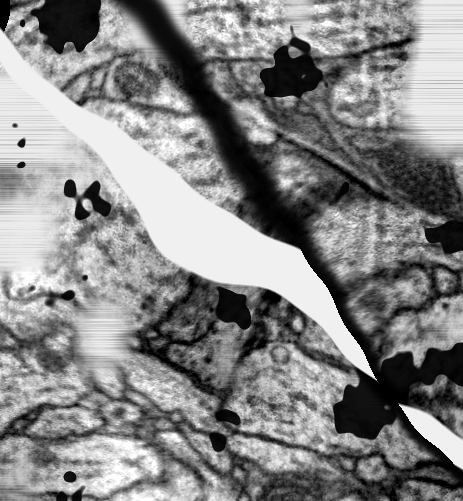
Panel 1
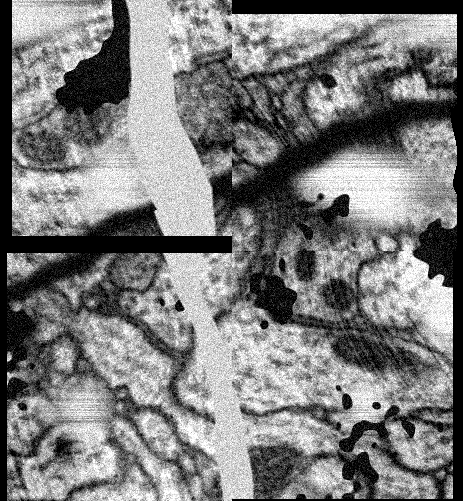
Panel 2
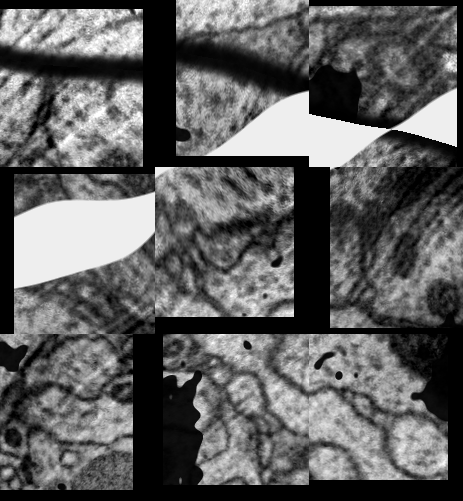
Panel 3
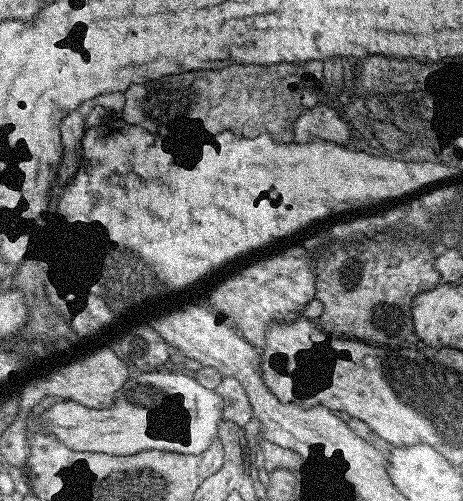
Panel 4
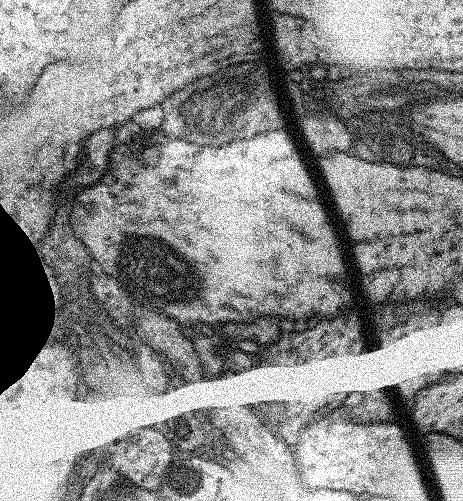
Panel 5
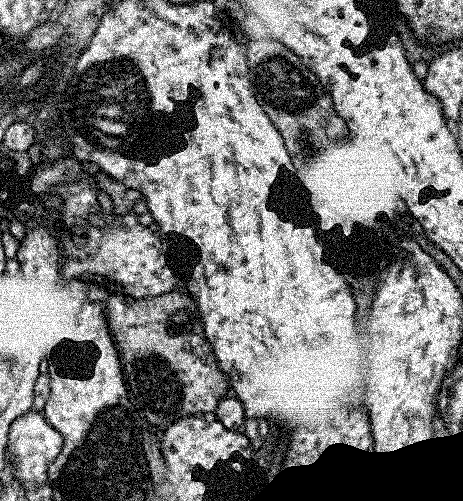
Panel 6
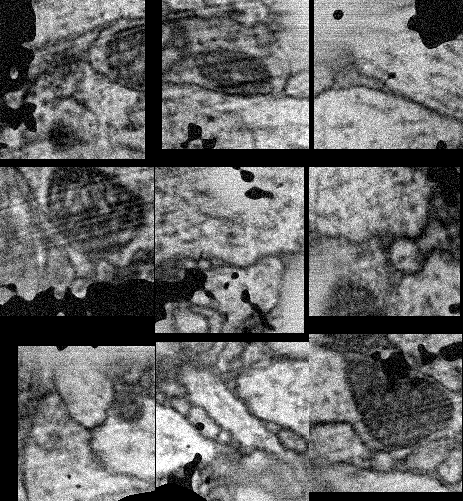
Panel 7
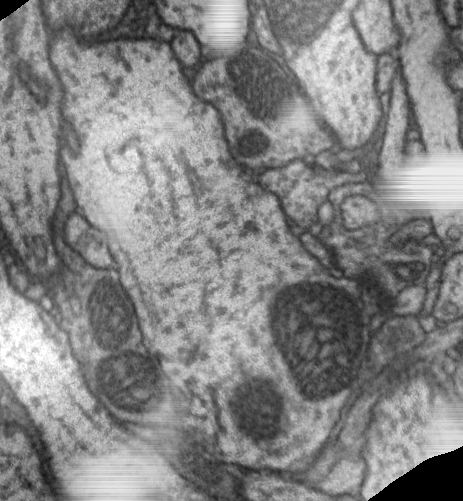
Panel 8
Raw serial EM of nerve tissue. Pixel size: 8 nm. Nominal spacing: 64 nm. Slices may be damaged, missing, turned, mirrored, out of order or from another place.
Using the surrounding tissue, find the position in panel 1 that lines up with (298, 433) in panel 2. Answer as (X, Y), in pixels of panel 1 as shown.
(322, 473)

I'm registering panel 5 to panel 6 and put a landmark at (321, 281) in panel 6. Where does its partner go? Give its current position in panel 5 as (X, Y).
(378, 175)

